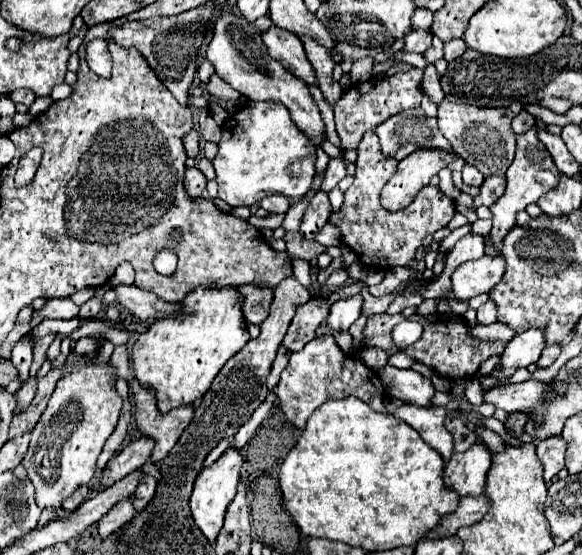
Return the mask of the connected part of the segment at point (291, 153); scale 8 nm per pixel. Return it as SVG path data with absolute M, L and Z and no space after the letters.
M252 100L244 102L222 126L222 140L218 144L218 154L212 160L216 168L218 194L232 208L254 206L270 194L282 194L286 198L302 198L312 186L314 162L316 162L316 148L292 124L290 116L286 114L286 106L278 102Z

